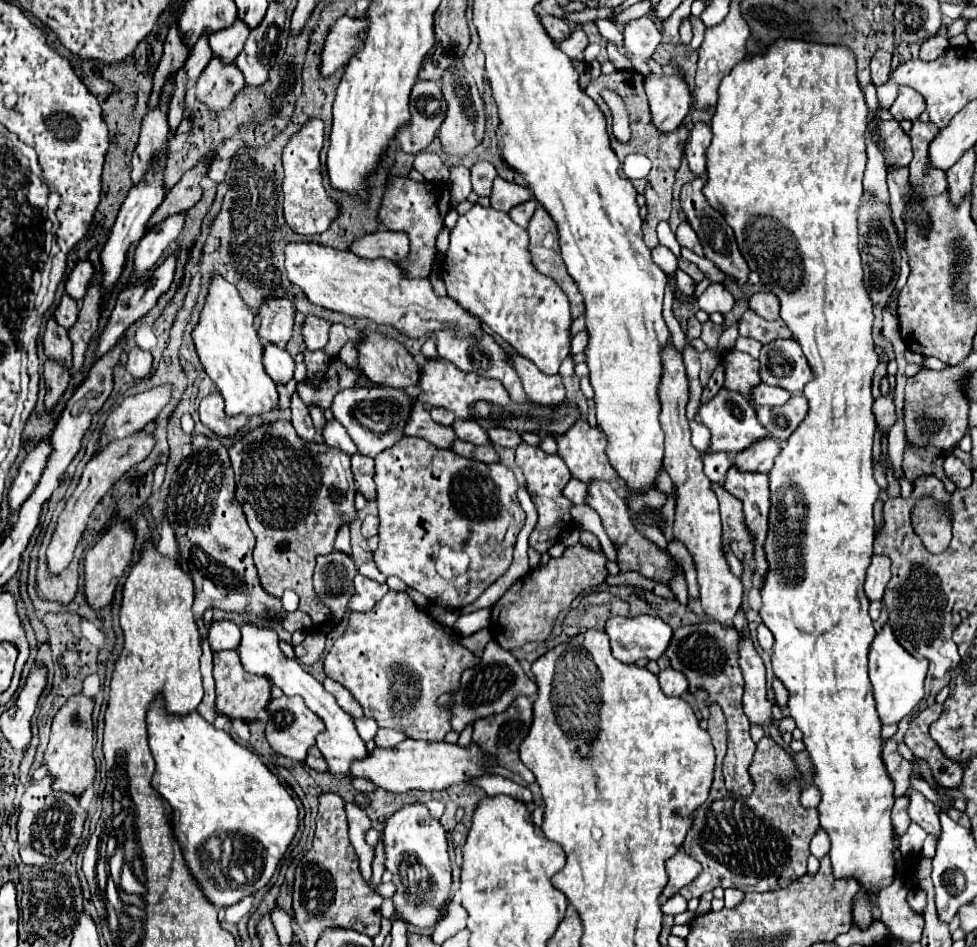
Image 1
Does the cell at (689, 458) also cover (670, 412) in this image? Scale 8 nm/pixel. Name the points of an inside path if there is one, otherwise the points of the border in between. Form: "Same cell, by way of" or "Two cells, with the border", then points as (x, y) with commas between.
Same cell, by way of (678, 435)

